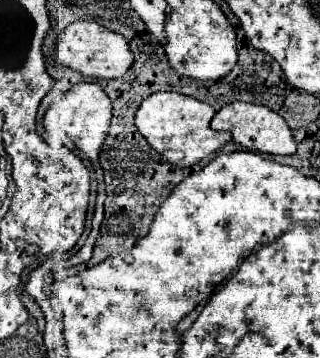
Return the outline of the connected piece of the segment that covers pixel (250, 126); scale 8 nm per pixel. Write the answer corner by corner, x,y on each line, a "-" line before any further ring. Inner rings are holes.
232,102
226,104
216,112
212,118
210,126
214,130
226,130
232,134
232,140
252,152
262,152
262,154
278,154
278,156
290,156
296,152
296,142
292,136
290,126
282,116
278,116
274,110
258,104
246,104
246,102

